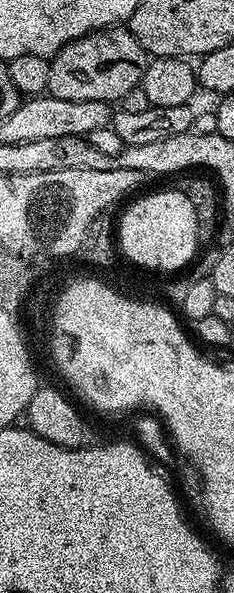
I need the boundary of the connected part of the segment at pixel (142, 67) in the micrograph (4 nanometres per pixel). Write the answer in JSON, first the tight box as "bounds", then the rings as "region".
{"bounds":[47,27,149,103],"region":[[[126,27],[98,29],[71,41],[50,61],[50,83],[47,96],[75,101],[119,103],[126,91],[134,91],[146,71],[149,54]]]}

